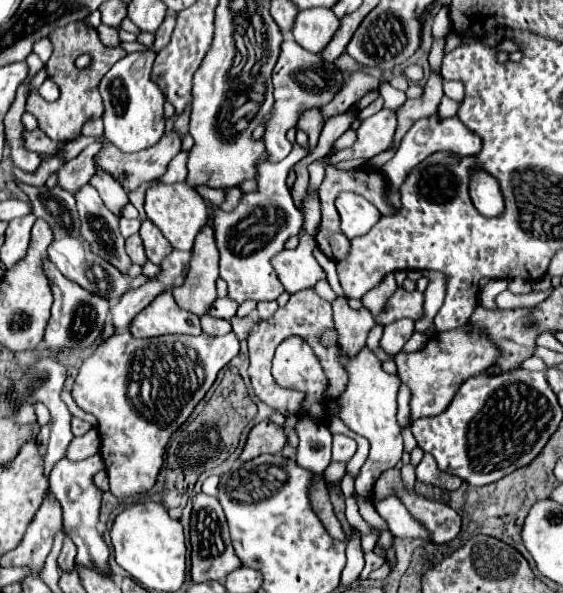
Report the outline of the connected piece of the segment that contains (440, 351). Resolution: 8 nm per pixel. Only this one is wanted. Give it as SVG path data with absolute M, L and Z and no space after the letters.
M467 327L433 335L421 351L397 353L393 357L399 369L397 375L411 389L411 419L441 415L449 407L455 391L459 389L459 383L463 383L467 377L479 375L483 369L493 367L497 357L499 351L487 339L487 335L469 333Z

